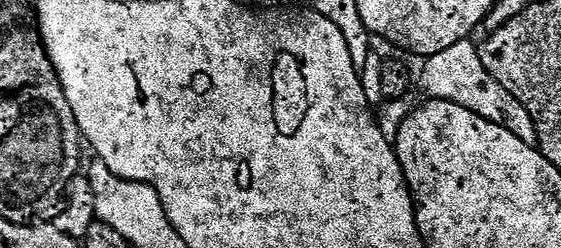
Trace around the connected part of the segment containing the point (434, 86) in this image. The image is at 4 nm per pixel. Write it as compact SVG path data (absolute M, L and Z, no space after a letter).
M467 38L451 45L451 49L443 49L443 53L428 56L422 62L425 64L421 71L419 67L419 91L421 87L422 93L429 99L463 105L463 109L471 109L471 113L515 133L519 141L537 147L537 130L531 121L531 113L527 113L527 109L523 109L523 105L519 105L519 101L515 101L515 97L511 97L511 93L507 93L507 89L503 89L503 85L499 85L487 69L483 69L478 44L473 42L472 38Z

